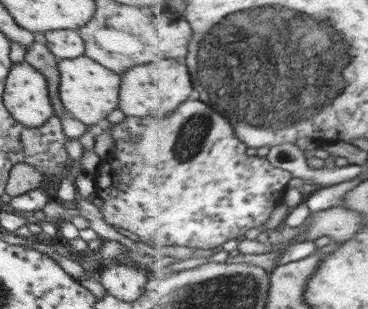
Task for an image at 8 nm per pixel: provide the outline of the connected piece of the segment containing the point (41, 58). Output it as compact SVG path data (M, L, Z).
M40 36L26 50L24 62L28 62L34 70L38 70L44 78L46 78L46 86L48 86L49 98L53 110L53 116L60 118L66 114L64 107L58 99L58 69L56 58L46 49L44 39Z

